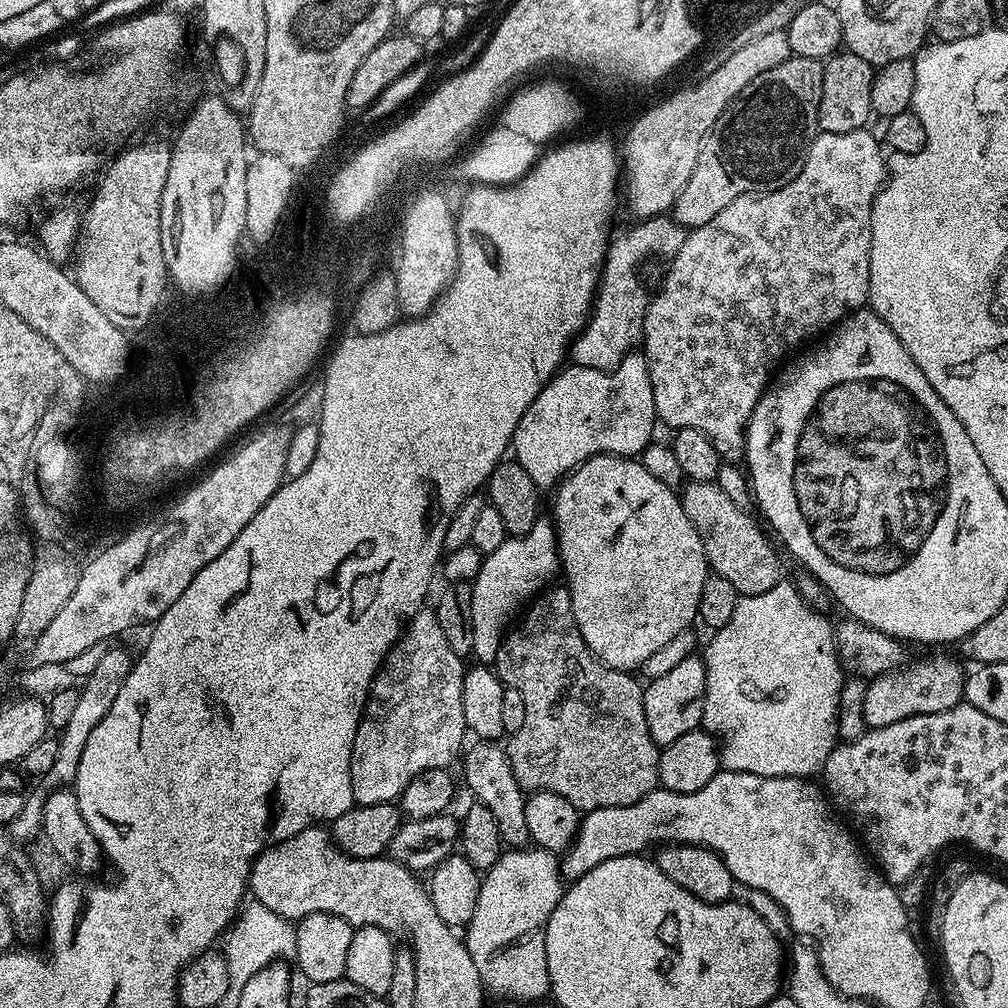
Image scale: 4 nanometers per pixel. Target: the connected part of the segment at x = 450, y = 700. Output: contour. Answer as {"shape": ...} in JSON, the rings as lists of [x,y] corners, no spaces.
{"shape":[[[421,610],[413,614],[372,679],[372,688],[364,703],[364,715],[360,717],[360,725],[354,734],[350,778],[352,799],[357,805],[399,801],[400,795],[415,776],[426,770],[448,768],[451,760],[461,755],[460,743],[466,737],[462,706],[465,671],[465,661],[450,650],[450,642],[446,642],[446,634],[442,634],[442,626],[438,626],[435,611]]]}

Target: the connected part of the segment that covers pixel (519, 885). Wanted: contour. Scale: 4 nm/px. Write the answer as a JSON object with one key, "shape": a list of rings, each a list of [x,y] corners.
{"shape":[[[525,846],[501,851],[498,862],[483,873],[478,902],[466,926],[466,943],[480,980],[491,995],[493,992],[508,1000],[540,1000],[549,995],[552,979],[546,958],[546,926],[565,891],[557,853],[545,848]]]}

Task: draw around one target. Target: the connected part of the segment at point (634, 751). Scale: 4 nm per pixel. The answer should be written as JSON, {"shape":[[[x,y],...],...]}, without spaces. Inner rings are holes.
{"shape":[[[549,587],[527,605],[524,621],[505,635],[496,655],[496,675],[506,686],[522,694],[526,706],[522,727],[507,737],[510,769],[524,790],[562,794],[581,813],[599,808],[628,808],[659,783],[660,748],[651,738],[646,723],[644,688],[631,671],[609,668],[591,652],[576,625],[571,594],[567,587],[556,587]]]}

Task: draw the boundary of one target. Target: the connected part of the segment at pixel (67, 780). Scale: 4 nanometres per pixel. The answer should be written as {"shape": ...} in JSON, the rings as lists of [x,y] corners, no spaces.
{"shape":[[[109,646],[106,654],[102,654],[102,658],[98,658],[98,666],[94,666],[94,670],[83,681],[84,688],[81,687],[78,691],[70,720],[66,721],[64,728],[59,733],[58,759],[42,778],[45,789],[63,789],[65,786],[75,785],[78,762],[82,758],[82,750],[86,750],[90,730],[94,730],[94,726],[98,726],[98,722],[102,722],[102,718],[106,718],[110,706],[114,706],[114,698],[118,698],[118,690],[122,690],[122,682],[126,682],[126,674],[130,674],[133,663],[133,653],[130,654],[126,649],[115,648],[115,646]]]}

